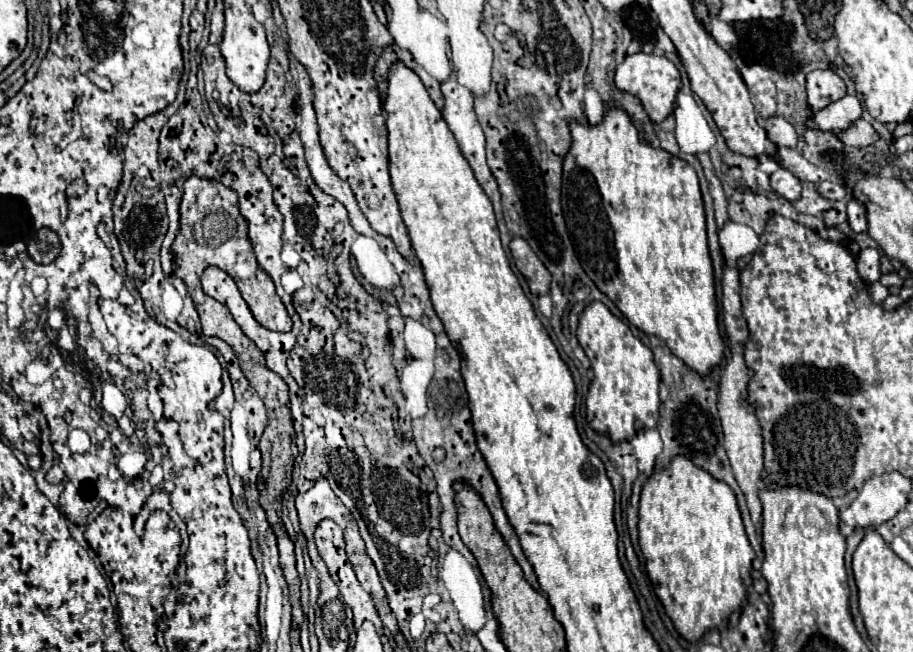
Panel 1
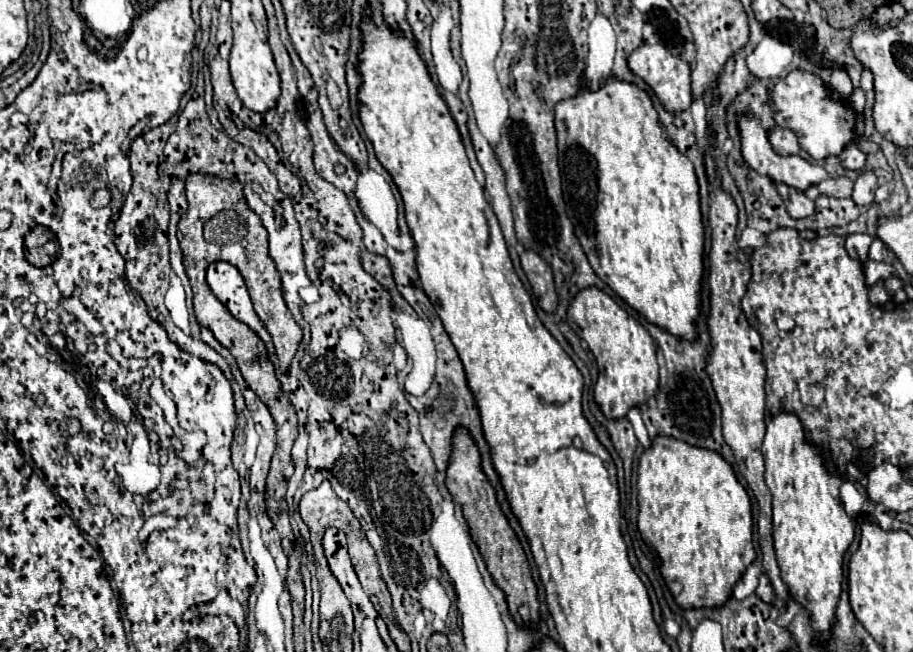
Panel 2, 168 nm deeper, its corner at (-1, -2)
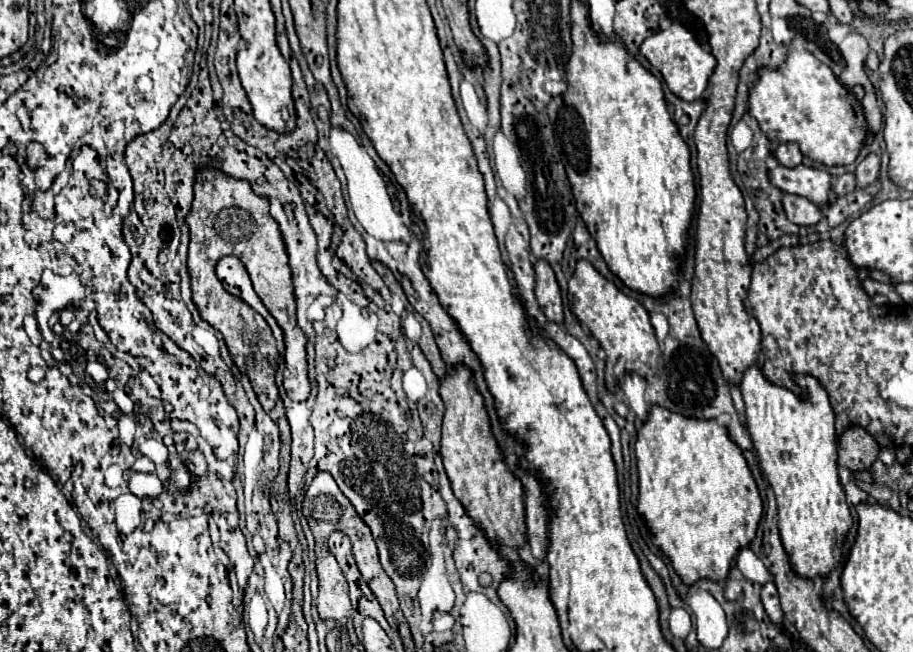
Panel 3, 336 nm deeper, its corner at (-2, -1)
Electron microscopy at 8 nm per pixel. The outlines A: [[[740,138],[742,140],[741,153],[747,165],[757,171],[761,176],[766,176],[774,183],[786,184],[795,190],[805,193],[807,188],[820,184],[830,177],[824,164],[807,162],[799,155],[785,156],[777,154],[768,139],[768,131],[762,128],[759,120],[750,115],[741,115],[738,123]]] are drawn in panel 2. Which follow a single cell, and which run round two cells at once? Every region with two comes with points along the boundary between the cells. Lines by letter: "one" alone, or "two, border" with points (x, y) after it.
A: one

